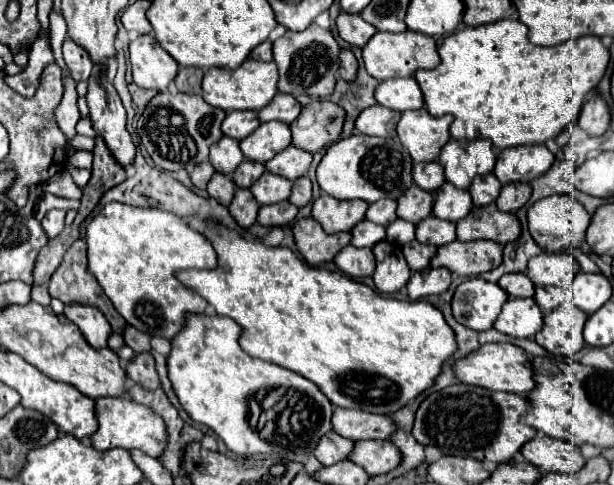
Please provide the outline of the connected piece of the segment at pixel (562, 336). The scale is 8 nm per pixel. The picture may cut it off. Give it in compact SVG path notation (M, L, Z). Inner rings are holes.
M567 296L559 308L545 314L545 324L537 332L535 342L551 354L575 356L585 344L583 340L585 320L587 314L581 308L577 308Z

